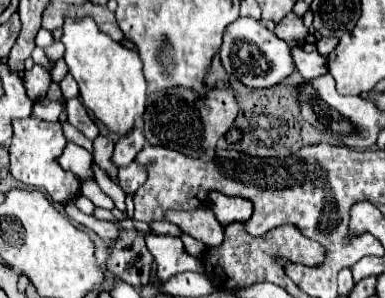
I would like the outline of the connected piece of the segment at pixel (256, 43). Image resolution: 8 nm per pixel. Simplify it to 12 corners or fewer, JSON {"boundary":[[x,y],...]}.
{"boundary":[[251,17],[225,29],[227,75],[251,89],[295,71],[291,47]]}

